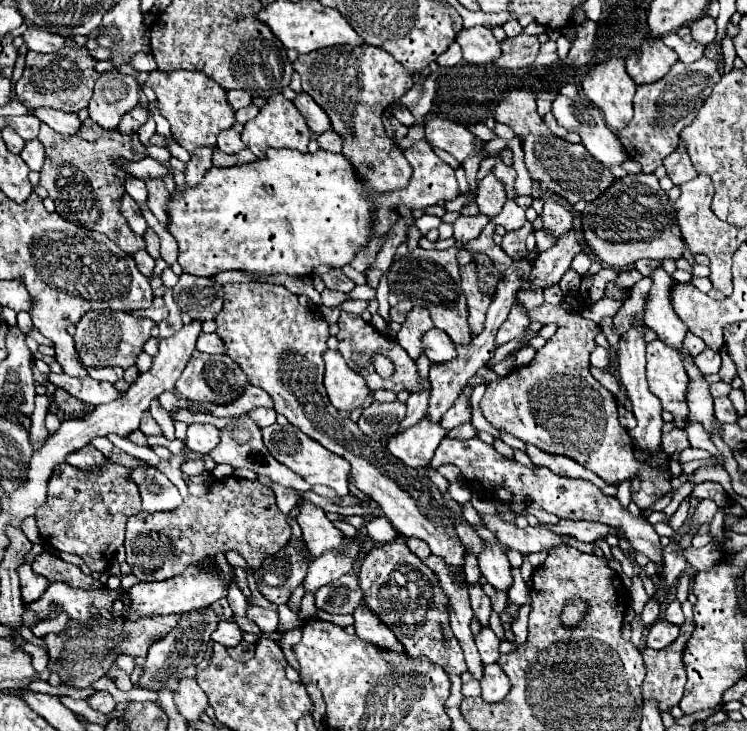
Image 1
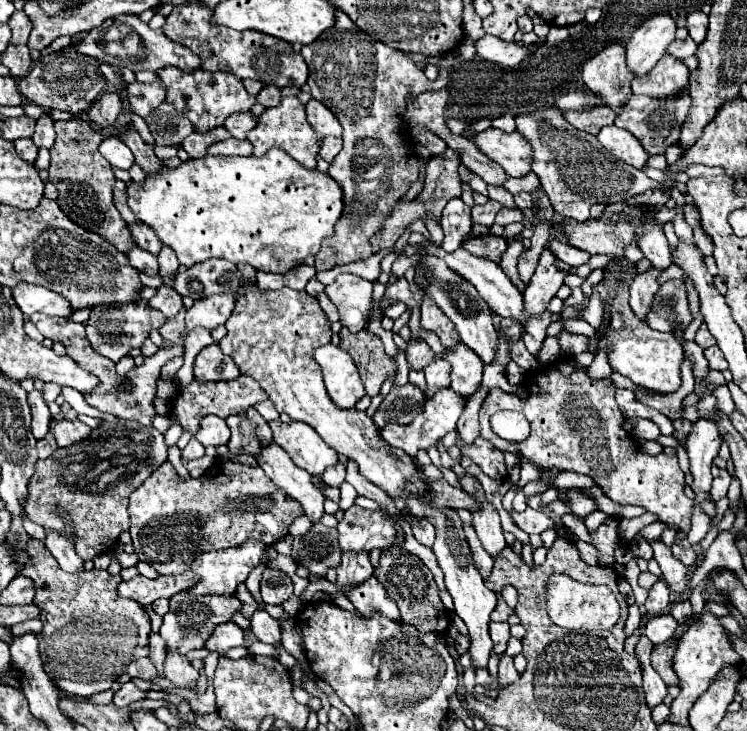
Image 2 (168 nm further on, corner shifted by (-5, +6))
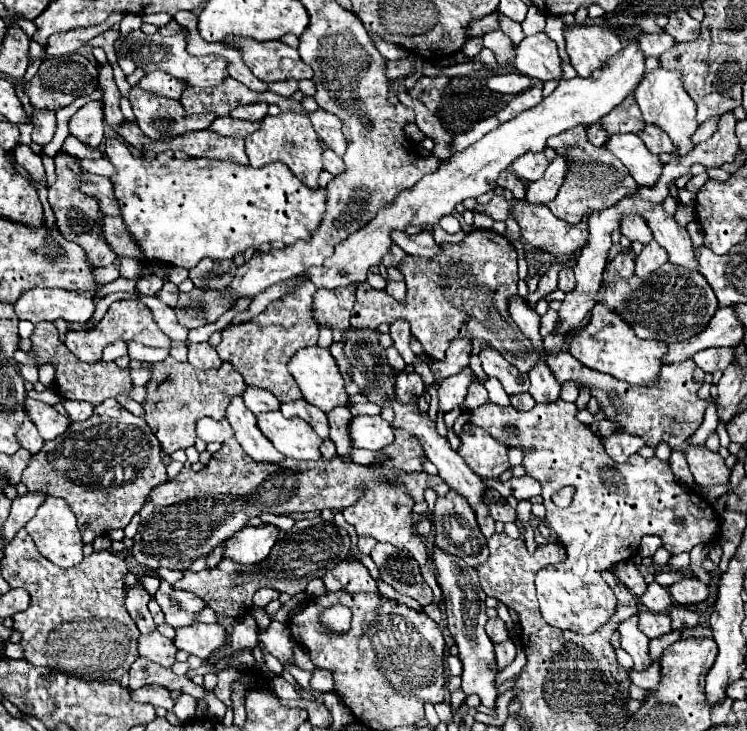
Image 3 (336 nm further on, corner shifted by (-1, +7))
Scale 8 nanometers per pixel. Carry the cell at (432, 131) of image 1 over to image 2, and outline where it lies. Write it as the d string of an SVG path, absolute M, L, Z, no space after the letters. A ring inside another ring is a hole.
M487 128L485 132L471 138L471 142L483 150L491 160L501 164L509 176L521 178L531 172L531 158L533 150L525 138L521 138L521 132L505 134L497 128Z

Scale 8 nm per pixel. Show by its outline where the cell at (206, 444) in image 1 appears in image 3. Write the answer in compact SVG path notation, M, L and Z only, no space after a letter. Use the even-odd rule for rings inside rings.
M201 419L197 421L197 435L199 439L203 439L205 443L209 441L219 441L219 443L225 443L227 439L233 437L233 429L229 425L227 419L221 419L221 421L215 421L215 419Z

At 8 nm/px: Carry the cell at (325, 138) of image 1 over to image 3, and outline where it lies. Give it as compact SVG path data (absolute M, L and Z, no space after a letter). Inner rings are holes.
M323 149L323 167L331 173L331 175L337 175L345 169L343 165L343 159L339 155L335 155L331 149Z

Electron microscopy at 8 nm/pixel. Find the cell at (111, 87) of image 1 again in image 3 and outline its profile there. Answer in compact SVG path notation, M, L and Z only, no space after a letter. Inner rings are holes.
M89 101L69 119L69 133L91 147L99 147L103 141L103 119L103 101Z

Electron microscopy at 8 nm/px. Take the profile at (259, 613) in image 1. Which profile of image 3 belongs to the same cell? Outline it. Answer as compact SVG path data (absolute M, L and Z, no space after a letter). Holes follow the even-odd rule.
M160 579L155 601L165 613L165 623L169 623L175 629L195 625L197 613L201 613L207 607L205 601L201 601L201 597L195 597L187 591L175 591L165 579Z

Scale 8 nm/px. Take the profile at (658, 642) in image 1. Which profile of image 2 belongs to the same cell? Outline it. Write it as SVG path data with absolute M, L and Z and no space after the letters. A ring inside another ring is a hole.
M657 614L647 620L643 632L653 644L663 644L673 636L675 628L677 628L677 620L671 614Z

